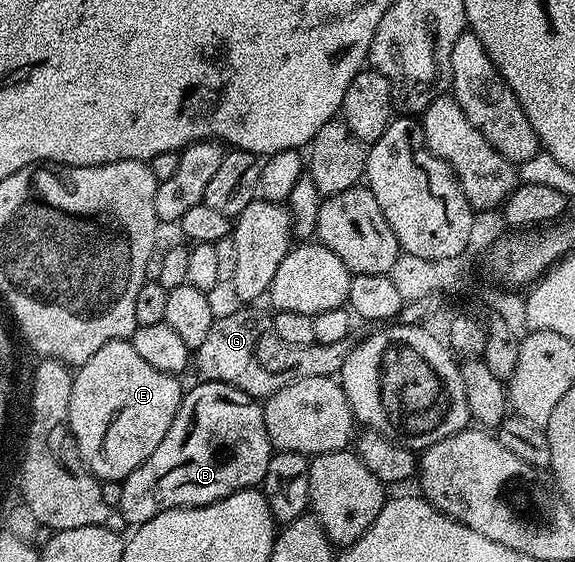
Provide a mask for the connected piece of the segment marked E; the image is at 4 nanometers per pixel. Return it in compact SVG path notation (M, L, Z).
M130 339L105 342L105 346L101 346L101 350L97 350L97 354L93 354L93 358L89 358L89 362L78 365L77 371L74 373L71 381L69 422L71 423L71 433L75 439L75 444L79 448L79 457L96 478L100 481L123 481L129 473L133 470L137 470L137 466L141 466L141 462L145 462L145 458L149 458L149 454L153 454L153 450L157 450L157 446L161 446L161 438L165 438L169 426L173 426L173 418L177 414L177 410L183 401L185 388L184 385L179 385L179 382L181 382L179 376L170 376L161 370L153 370L153 366L149 366L149 362L142 360L142 358L137 355L137 350L133 350Z

